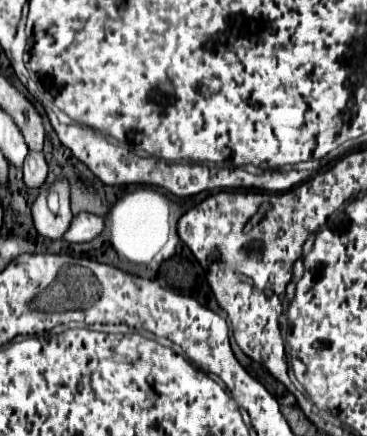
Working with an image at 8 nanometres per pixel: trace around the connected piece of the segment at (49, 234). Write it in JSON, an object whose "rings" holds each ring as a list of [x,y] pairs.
{"rings":[[[62,179],[62,181],[56,181],[54,187],[52,187],[58,197],[60,197],[60,209],[58,213],[54,215],[48,205],[46,205],[46,191],[40,189],[40,195],[36,197],[34,205],[32,205],[32,215],[34,215],[34,227],[36,231],[46,237],[46,239],[62,239],[62,235],[66,233],[66,227],[70,227],[70,221],[72,221],[72,211],[70,211],[70,189],[68,189],[68,183]]]}

